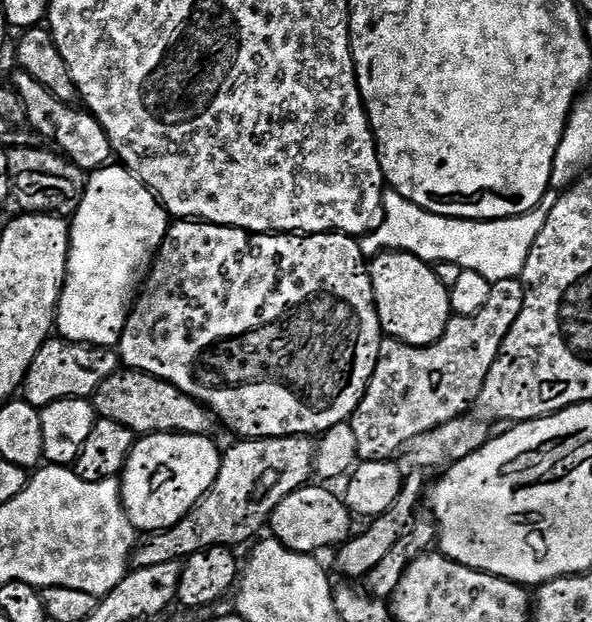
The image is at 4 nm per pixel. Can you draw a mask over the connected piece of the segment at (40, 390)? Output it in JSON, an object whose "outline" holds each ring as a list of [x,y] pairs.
{"outline":[[[52,336],[36,352],[32,368],[24,380],[21,393],[24,401],[36,407],[44,407],[56,400],[69,398],[93,399],[96,388],[120,369],[117,349],[109,346],[89,346],[83,342],[68,342],[61,336]]]}

